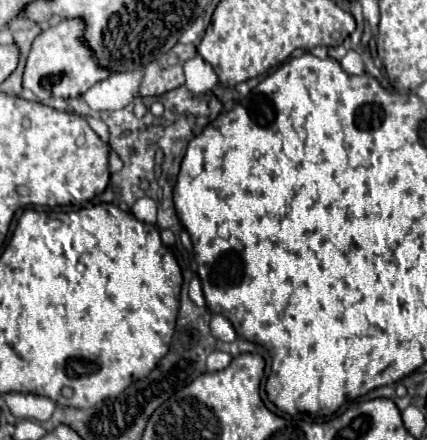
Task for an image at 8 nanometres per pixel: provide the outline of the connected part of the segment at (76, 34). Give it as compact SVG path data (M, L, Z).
M64 19L54 27L44 29L32 43L32 51L24 69L24 89L36 95L52 95L62 99L76 99L84 95L94 83L110 77L112 71L100 67L92 55L92 47L84 43L84 19Z

